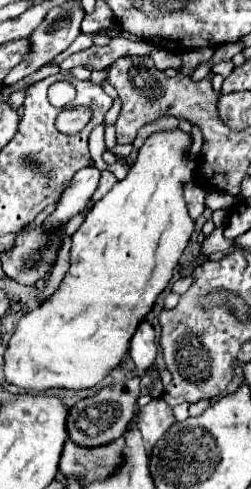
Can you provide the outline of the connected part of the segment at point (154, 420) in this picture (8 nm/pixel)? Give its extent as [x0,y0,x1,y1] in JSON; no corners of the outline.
[136,399,174,457]

